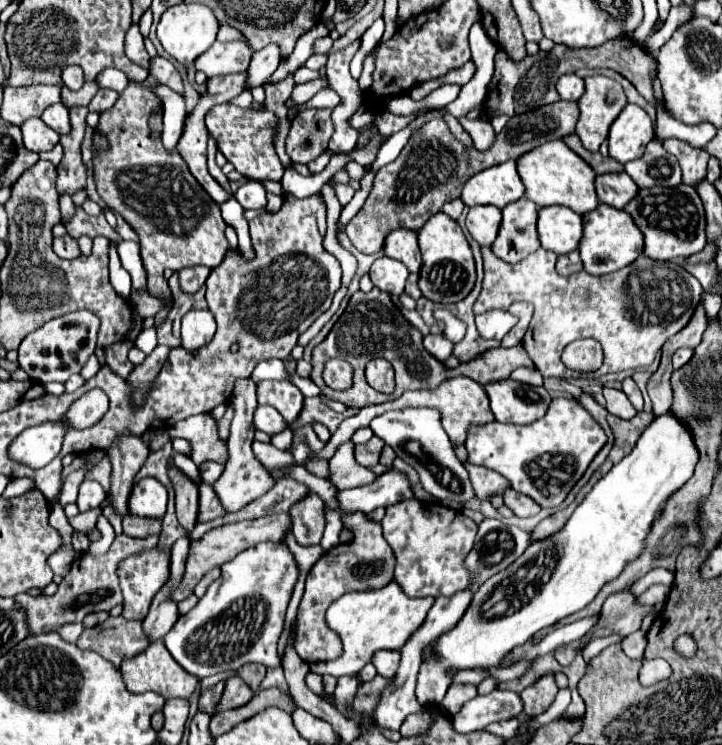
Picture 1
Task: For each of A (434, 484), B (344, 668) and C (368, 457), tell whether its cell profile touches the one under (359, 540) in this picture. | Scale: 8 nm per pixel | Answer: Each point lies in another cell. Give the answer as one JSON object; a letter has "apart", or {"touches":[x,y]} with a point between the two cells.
{"A":"apart","B":{"touches":[337,632]},"C":"apart"}

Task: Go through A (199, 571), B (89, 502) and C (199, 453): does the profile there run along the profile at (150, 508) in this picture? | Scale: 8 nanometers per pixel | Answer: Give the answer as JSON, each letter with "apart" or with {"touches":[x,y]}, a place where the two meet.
{"A":"apart","B":"apart","C":"apart"}

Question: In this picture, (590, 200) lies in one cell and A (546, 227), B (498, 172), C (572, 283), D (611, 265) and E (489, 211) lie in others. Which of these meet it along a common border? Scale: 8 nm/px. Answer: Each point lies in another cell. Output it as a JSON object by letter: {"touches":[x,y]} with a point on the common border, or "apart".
{"A":{"touches":[564,206]},"B":{"touches":[520,177]},"C":"apart","D":{"touches":[592,210]},"E":"apart"}

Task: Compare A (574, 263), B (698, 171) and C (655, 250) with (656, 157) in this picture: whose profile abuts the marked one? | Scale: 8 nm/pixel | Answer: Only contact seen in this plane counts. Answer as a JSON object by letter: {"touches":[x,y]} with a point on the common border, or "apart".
{"A":"apart","B":{"touches":[675,158]},"C":{"touches":[660,187]}}

